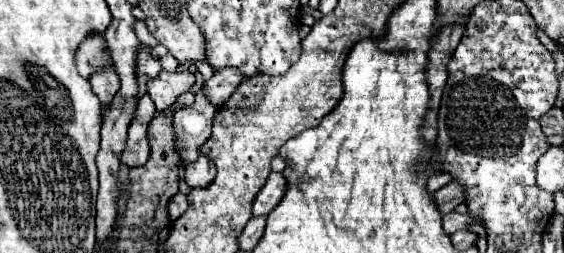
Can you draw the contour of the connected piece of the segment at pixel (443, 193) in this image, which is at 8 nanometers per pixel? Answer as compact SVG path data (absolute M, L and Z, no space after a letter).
M449 182L447 186L433 192L433 200L441 214L449 214L449 212L453 212L453 208L457 204L461 204L465 200L465 190L457 182Z

